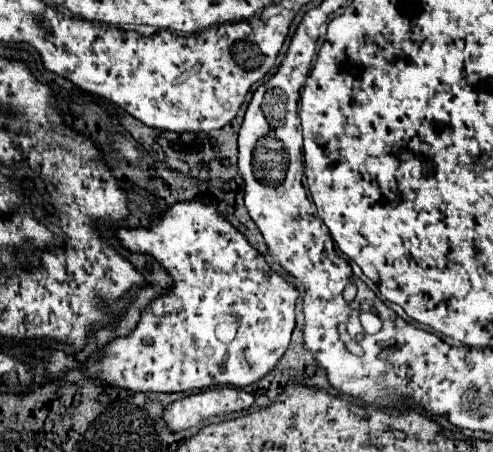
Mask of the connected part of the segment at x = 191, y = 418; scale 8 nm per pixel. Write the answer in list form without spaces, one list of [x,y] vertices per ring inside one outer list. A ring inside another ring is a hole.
[[[220,387],[176,399],[166,409],[166,423],[170,429],[182,431],[196,427],[206,419],[224,417],[226,413],[238,413],[252,405],[254,405],[254,395],[246,393],[244,389]]]

